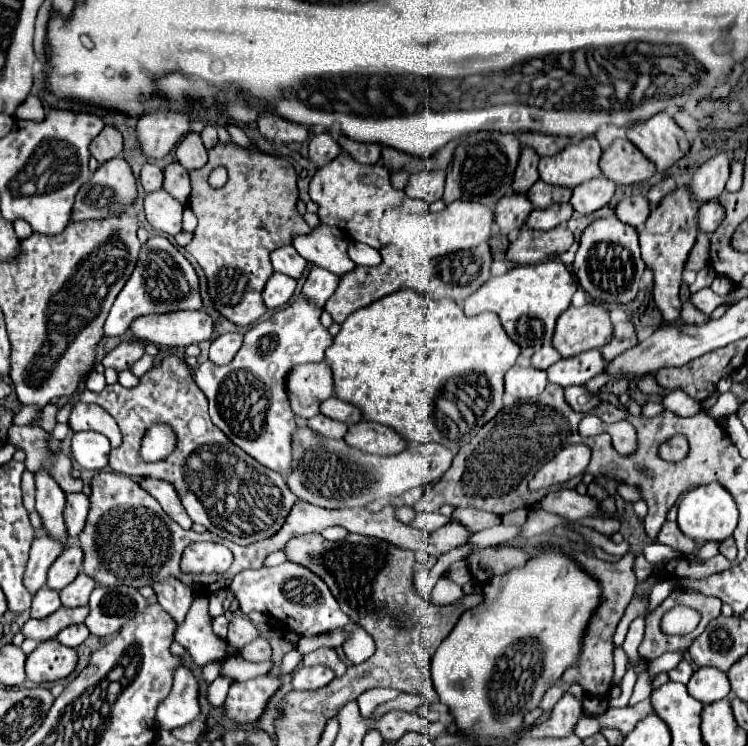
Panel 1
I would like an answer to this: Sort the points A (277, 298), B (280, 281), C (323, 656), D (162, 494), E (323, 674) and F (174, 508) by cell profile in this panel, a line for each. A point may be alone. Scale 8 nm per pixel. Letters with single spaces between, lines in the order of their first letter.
A B
C
D F
E

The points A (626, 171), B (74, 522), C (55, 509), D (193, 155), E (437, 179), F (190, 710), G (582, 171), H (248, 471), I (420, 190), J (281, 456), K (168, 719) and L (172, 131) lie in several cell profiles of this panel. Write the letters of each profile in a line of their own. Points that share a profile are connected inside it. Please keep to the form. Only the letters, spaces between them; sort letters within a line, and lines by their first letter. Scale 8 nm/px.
A
B
C
D
E I
F K
G
H
J
L

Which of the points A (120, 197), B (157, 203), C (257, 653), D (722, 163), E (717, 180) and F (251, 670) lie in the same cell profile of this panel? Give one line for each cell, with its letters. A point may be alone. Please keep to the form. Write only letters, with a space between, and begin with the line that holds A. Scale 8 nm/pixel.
A
B
C
D E
F

